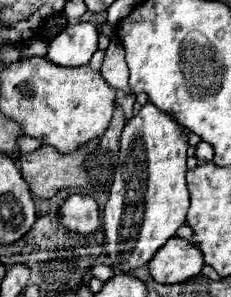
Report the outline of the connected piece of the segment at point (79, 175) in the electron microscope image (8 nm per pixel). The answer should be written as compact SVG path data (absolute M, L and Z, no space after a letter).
M115 108L113 120L107 128L107 132L81 146L77 152L73 154L59 154L53 146L41 146L39 150L25 154L19 158L21 164L21 174L25 178L25 182L29 184L31 192L37 198L53 198L59 190L65 188L85 188L89 192L109 192L111 182L113 182L113 172L119 164L119 138L125 126L125 116L121 108Z

